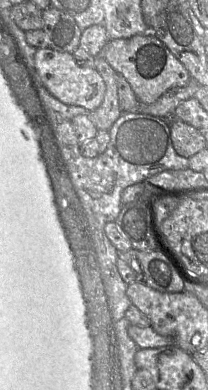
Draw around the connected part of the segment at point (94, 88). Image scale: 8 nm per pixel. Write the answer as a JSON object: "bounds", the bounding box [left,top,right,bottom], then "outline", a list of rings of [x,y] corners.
{"bounds":[35,47,105,111],"outline":[[[49,47],[38,49],[35,61],[43,84],[59,101],[88,111],[97,109],[103,102],[105,82],[96,68],[81,65],[71,53],[59,52]]]}

